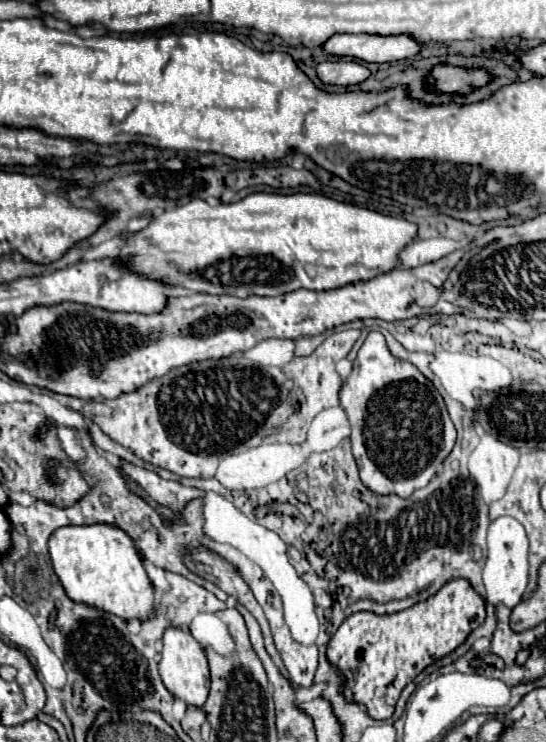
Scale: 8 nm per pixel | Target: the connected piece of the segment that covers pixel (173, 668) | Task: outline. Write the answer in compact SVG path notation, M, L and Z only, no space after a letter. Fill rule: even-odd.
M167 627L163 633L163 651L159 661L159 675L163 685L179 699L183 699L187 705L201 707L209 695L209 667L203 647L195 641L195 637L189 631L183 631L179 627Z

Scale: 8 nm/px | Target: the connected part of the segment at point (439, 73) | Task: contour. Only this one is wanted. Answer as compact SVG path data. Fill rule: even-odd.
M437 65L433 69L431 77L435 79L435 87L439 91L461 93L461 95L469 93L471 87L479 87L489 81L487 71L483 71L483 69L469 71L463 67L449 67L449 65Z

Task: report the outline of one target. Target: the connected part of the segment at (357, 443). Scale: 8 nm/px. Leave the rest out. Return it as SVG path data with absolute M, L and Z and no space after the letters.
M371 331L361 345L357 359L353 361L351 375L343 381L339 391L339 403L345 409L351 423L351 445L359 467L361 481L367 489L379 495L401 495L409 497L415 489L425 487L435 475L437 463L445 459L455 445L455 427L445 409L443 397L433 387L433 383L419 373L409 361L401 361L387 349L385 337L379 331Z

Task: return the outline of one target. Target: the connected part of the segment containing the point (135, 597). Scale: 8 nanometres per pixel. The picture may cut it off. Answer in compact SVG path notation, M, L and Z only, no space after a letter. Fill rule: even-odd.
M109 523L67 525L49 537L49 555L55 575L73 601L89 603L121 619L149 619L153 613L153 585L141 565L131 537Z

